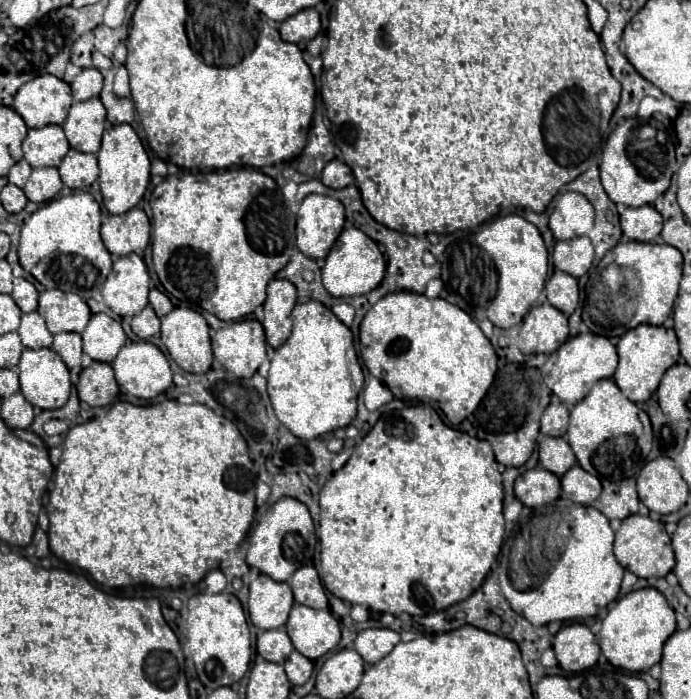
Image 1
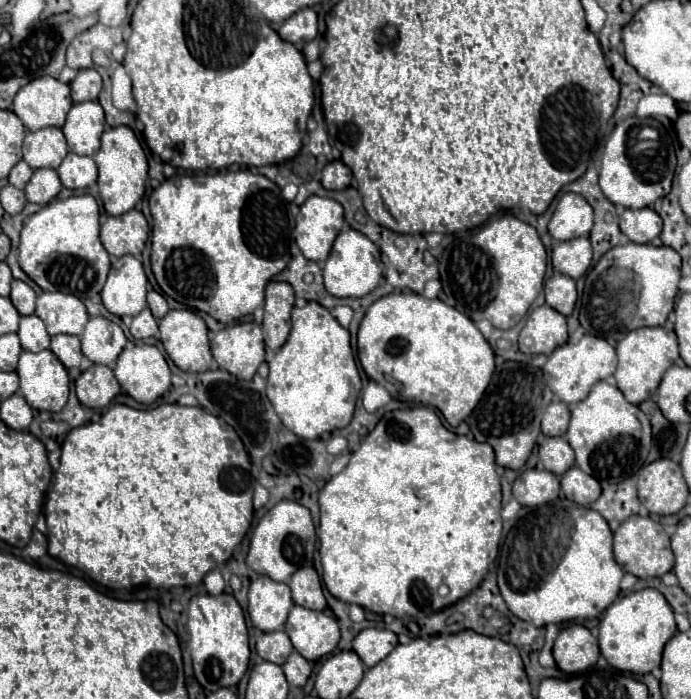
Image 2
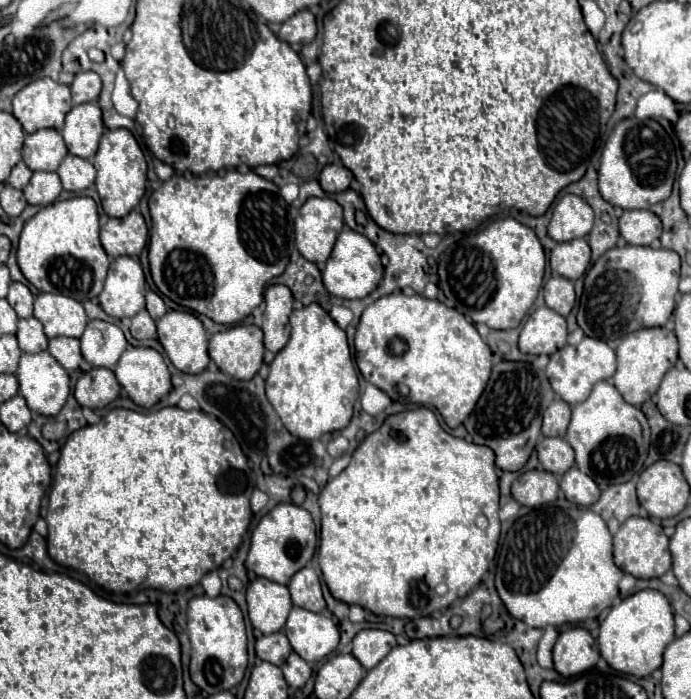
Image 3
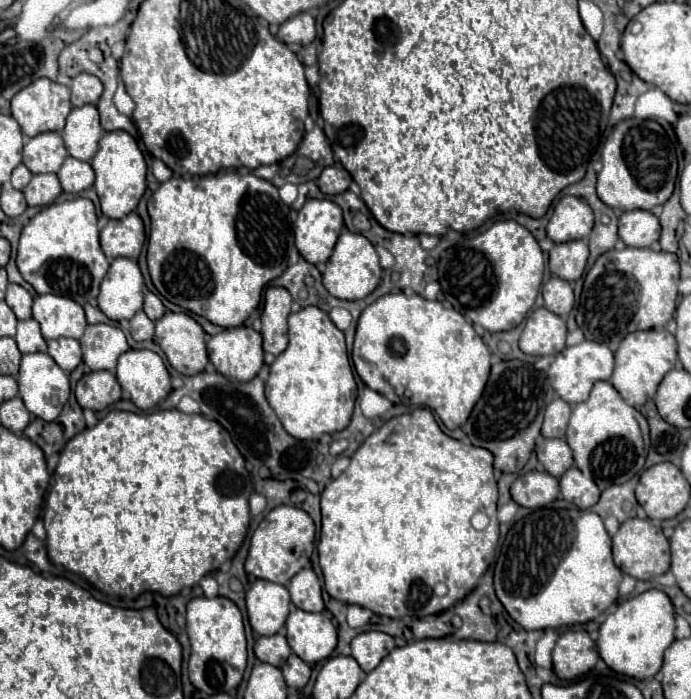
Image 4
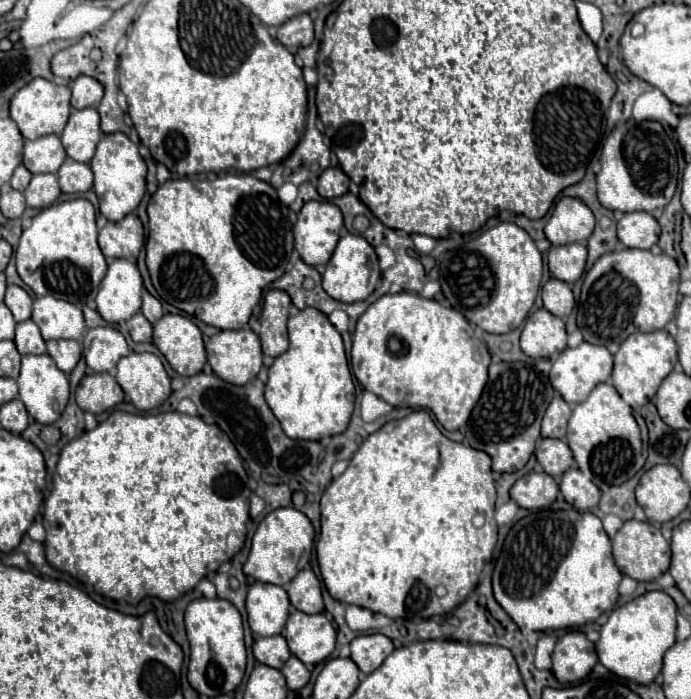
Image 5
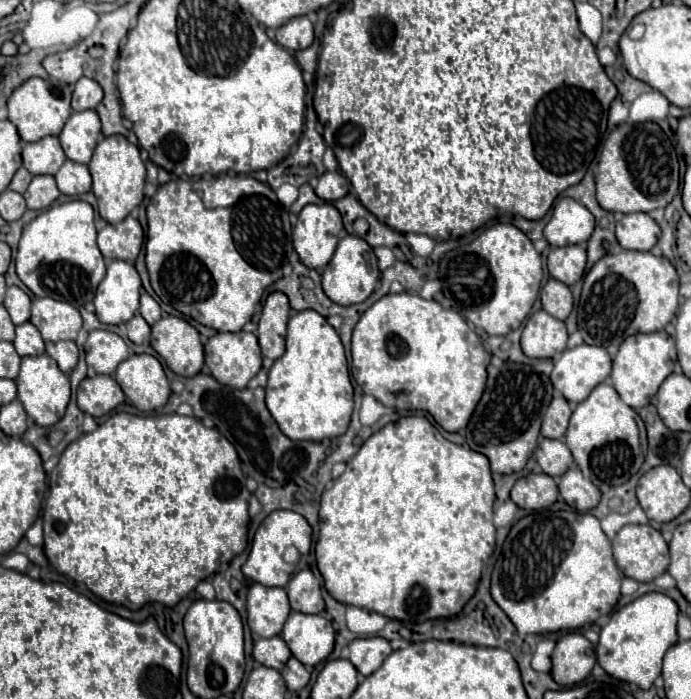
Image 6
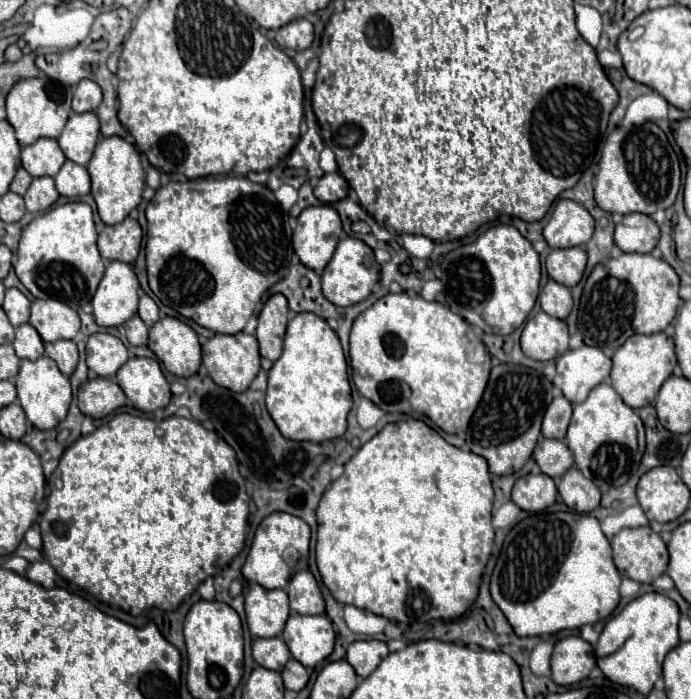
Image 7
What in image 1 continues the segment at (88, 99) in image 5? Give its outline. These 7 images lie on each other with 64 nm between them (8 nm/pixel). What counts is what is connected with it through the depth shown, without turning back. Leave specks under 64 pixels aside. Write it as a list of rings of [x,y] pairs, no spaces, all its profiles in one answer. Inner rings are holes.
[[[84,68],[72,82],[72,96],[76,102],[84,102],[96,98],[102,90],[102,74],[98,68]]]

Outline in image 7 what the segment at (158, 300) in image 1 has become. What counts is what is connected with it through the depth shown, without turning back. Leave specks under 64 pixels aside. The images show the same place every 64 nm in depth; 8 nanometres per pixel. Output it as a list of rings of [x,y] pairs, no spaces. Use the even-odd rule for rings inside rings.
[[[144,292],[140,294],[140,306],[138,306],[138,316],[144,320],[144,324],[148,324],[148,326],[152,326],[154,322],[158,322],[158,306],[156,306],[156,302],[150,298],[150,296],[146,296]]]

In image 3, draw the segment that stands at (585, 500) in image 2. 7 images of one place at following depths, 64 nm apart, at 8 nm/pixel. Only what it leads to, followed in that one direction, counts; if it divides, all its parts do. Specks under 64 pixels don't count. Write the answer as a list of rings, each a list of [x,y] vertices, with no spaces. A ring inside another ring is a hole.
[[[576,466],[570,468],[570,470],[562,476],[560,488],[562,488],[564,496],[566,496],[572,504],[582,506],[582,508],[592,506],[592,504],[600,498],[600,488],[598,488],[598,484],[596,484],[590,476],[582,474]]]

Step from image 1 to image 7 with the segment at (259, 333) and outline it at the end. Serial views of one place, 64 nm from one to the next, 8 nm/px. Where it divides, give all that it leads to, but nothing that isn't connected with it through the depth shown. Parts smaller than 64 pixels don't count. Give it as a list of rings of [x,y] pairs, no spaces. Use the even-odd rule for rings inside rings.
[[[238,332],[234,336],[228,334],[216,334],[202,346],[202,364],[208,370],[208,376],[220,384],[222,388],[228,388],[232,392],[244,392],[250,388],[250,382],[260,370],[260,354],[258,354],[258,342],[254,336],[246,332]]]

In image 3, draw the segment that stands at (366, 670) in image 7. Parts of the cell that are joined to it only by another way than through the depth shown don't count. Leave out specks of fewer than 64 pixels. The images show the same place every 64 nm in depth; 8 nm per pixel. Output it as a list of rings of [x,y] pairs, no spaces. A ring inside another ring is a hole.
[[[360,630],[354,636],[352,646],[352,654],[358,658],[358,662],[366,670],[372,670],[396,646],[396,638],[386,630]]]

